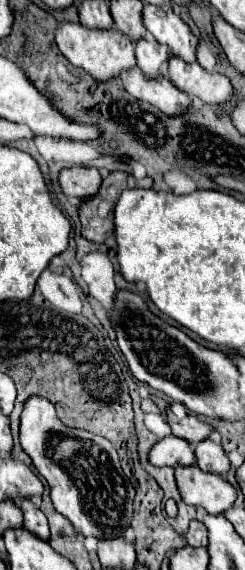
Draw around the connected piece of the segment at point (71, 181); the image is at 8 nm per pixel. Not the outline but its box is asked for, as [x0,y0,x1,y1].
[60,168,102,200]

